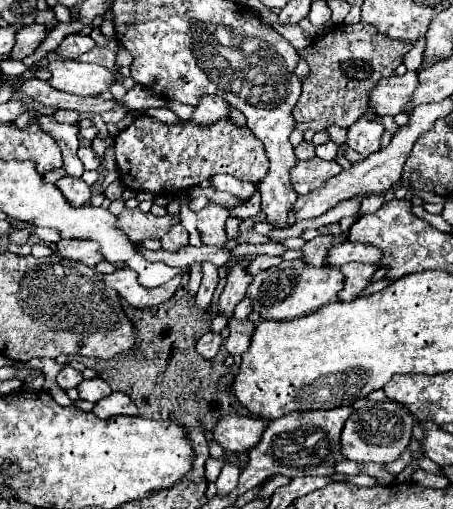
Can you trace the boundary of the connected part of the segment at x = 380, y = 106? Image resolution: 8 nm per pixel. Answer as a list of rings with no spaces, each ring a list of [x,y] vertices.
[[[408,71],[406,75],[390,75],[382,79],[382,83],[376,83],[376,87],[370,91],[368,99],[368,113],[374,111],[374,115],[398,115],[402,113],[402,107],[410,103],[410,95],[418,87],[418,75],[414,71]]]

